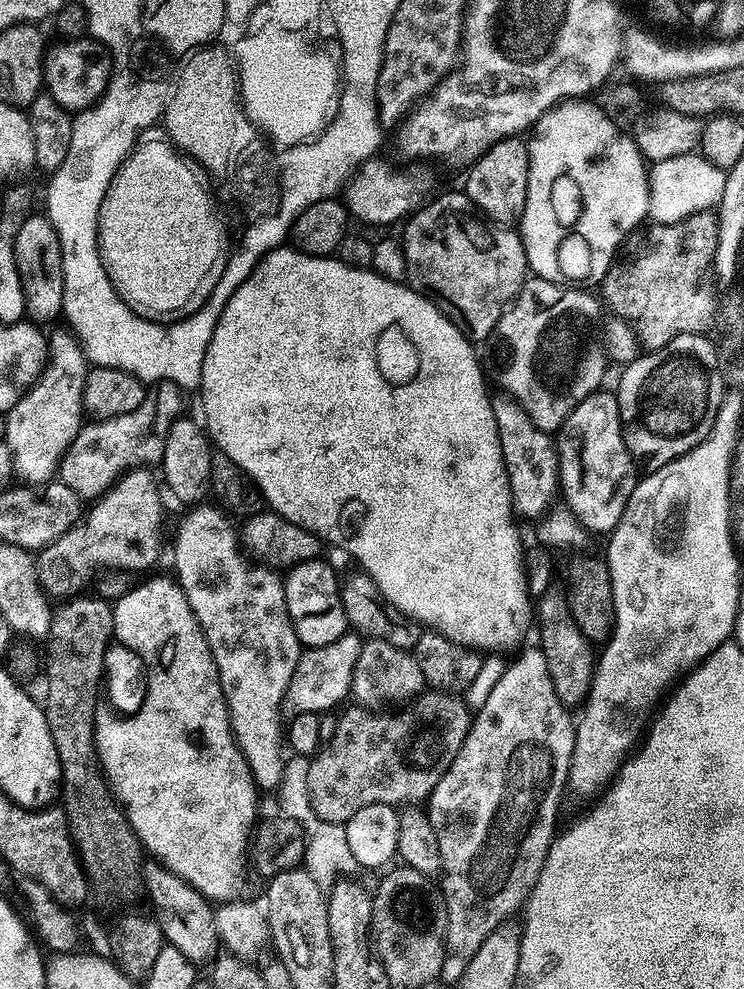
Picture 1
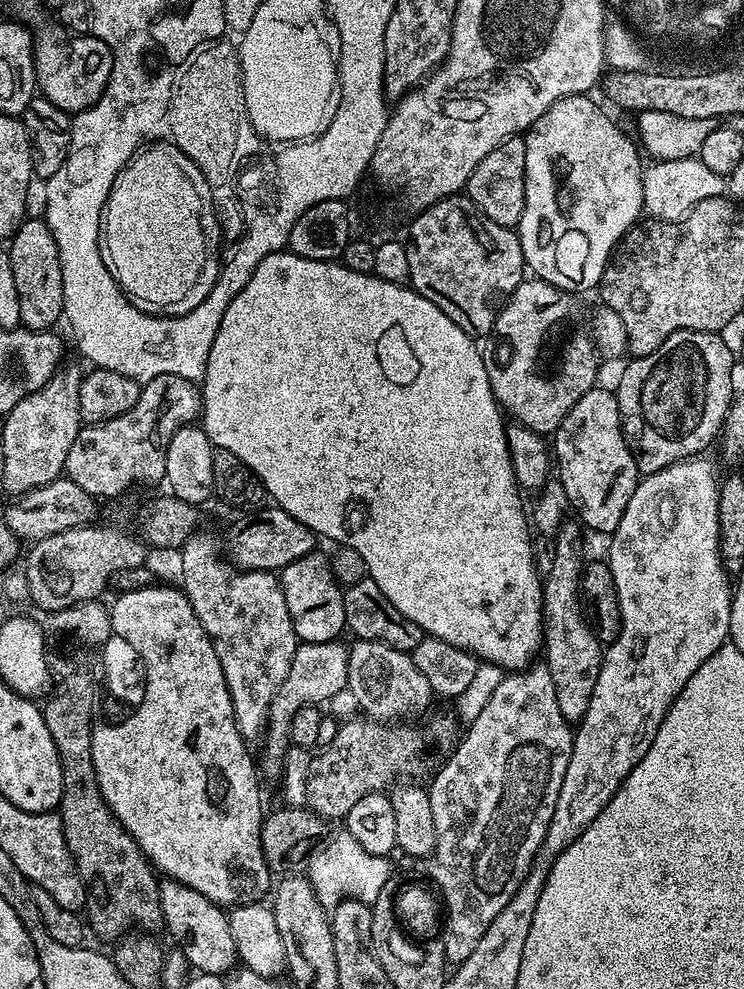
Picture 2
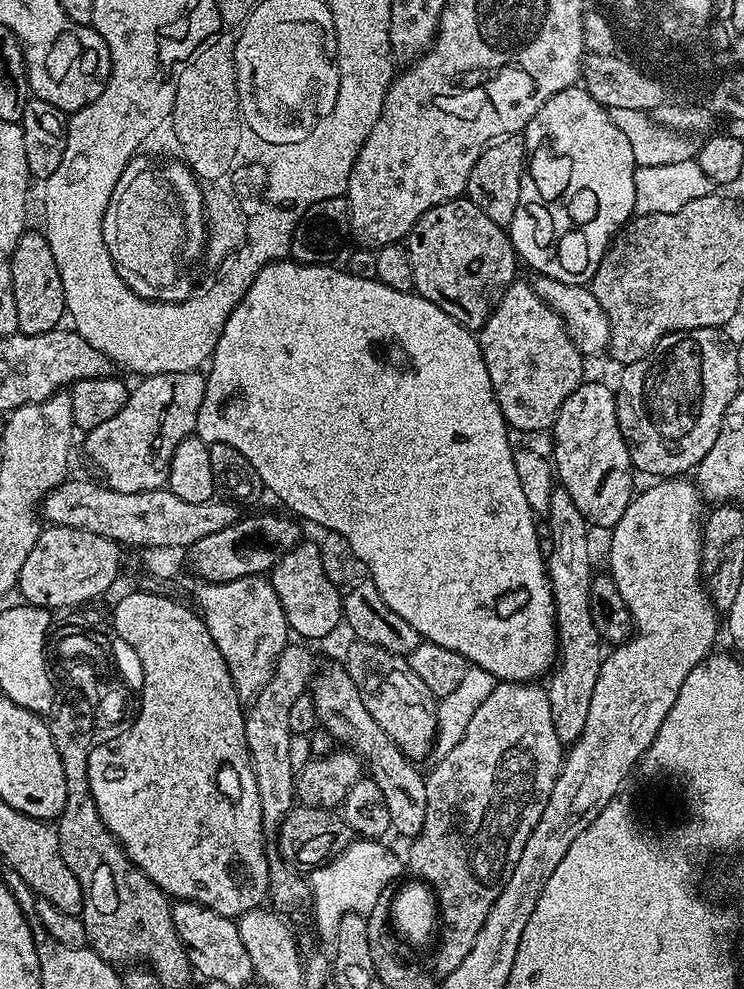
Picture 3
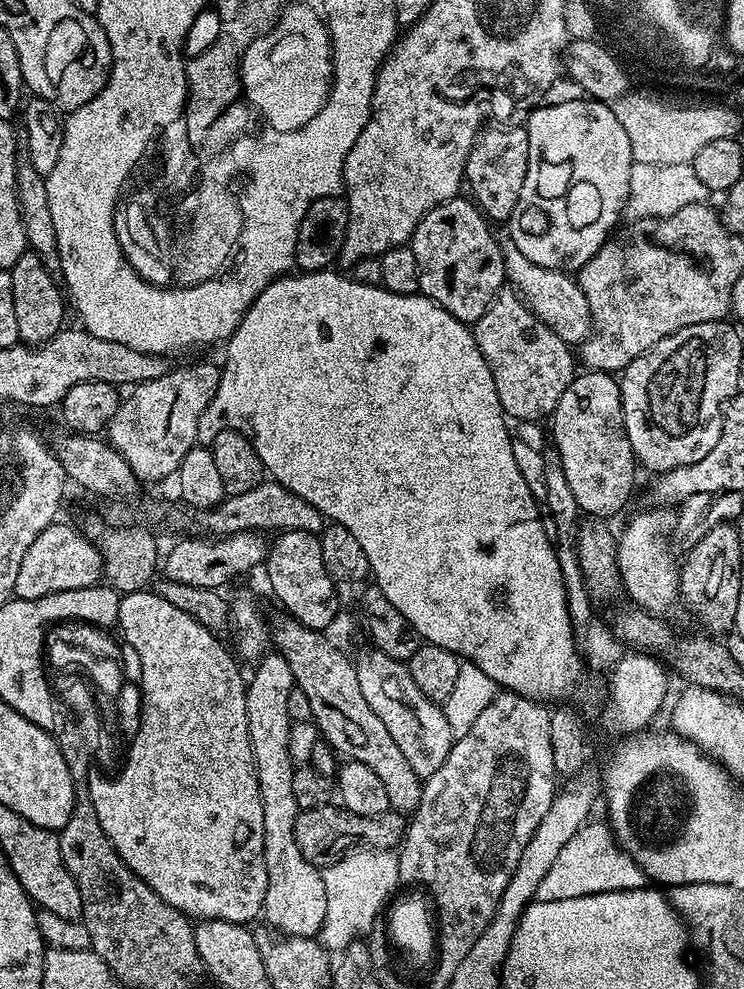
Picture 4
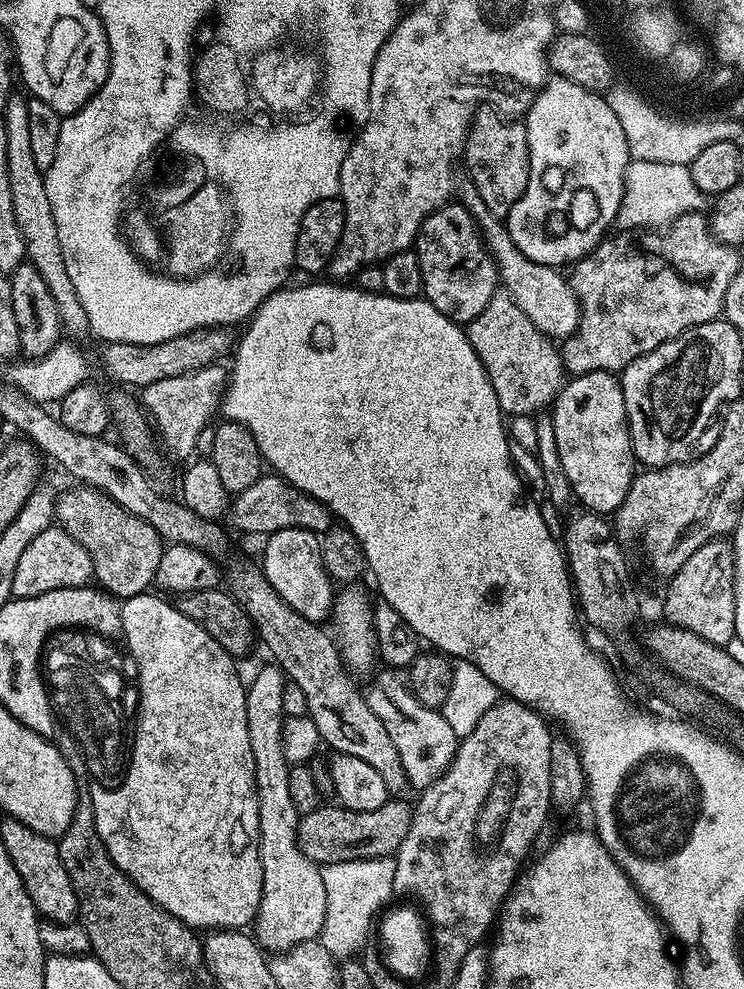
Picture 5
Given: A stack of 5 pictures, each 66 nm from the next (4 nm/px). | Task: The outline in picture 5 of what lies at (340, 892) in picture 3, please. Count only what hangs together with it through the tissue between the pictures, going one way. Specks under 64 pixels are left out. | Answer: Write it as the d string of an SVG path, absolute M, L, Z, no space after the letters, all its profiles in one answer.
M392 858L323 865L322 882L326 886L326 914L318 939L322 946L326 946L326 950L330 950L332 956L355 957L369 943L368 931L371 928L373 931L374 921L377 919L376 911L388 899L393 899L395 869L396 861Z

